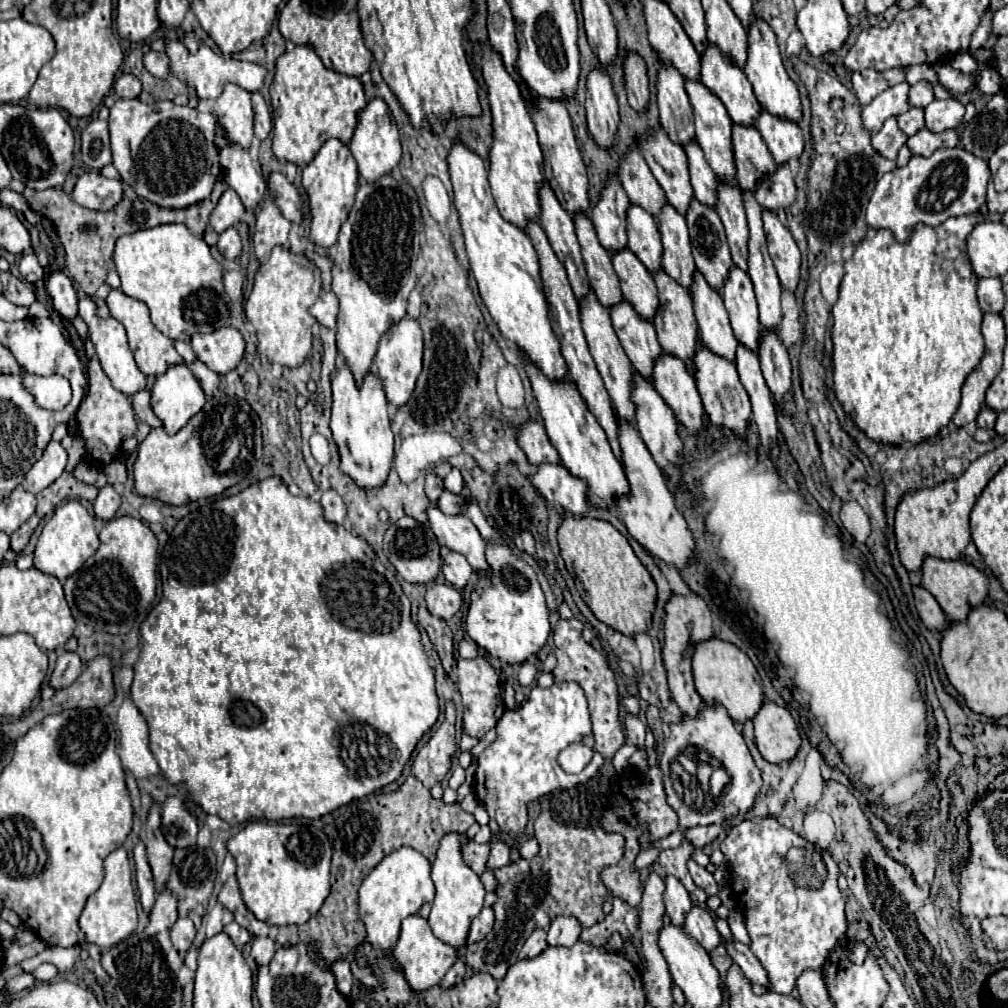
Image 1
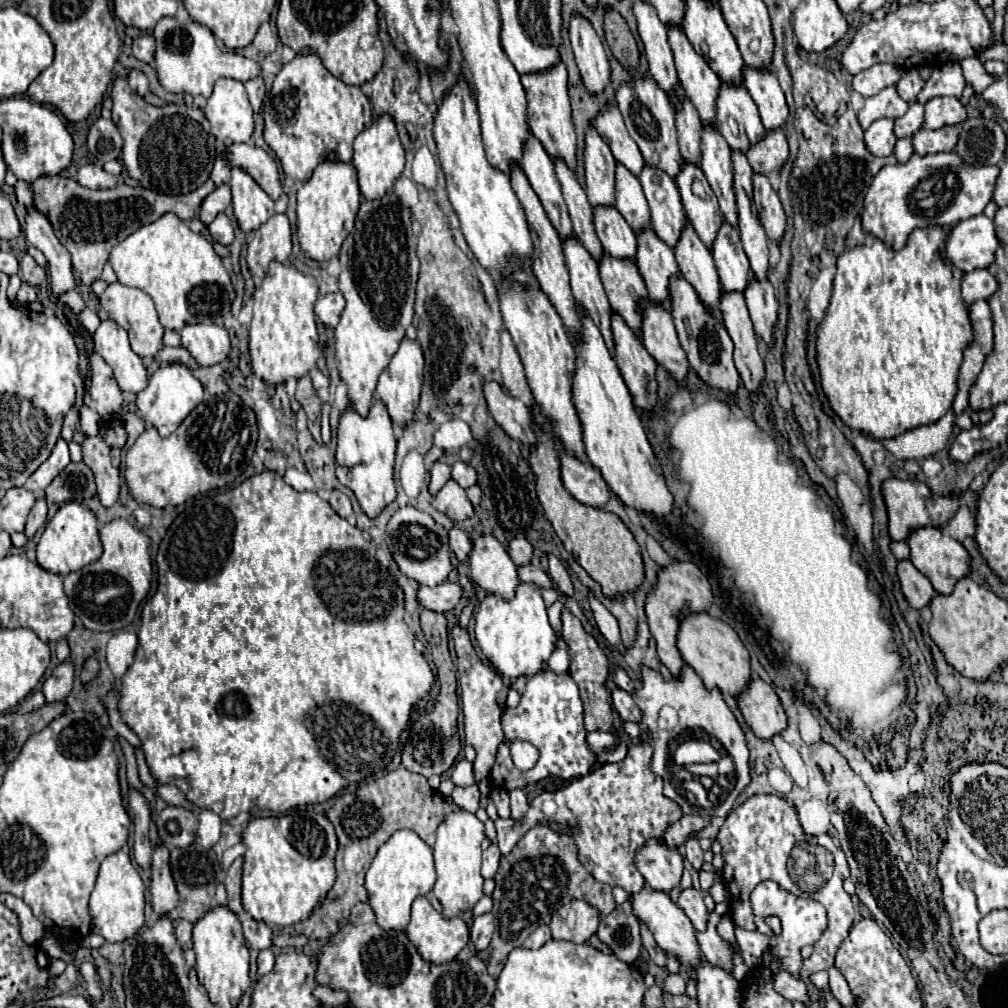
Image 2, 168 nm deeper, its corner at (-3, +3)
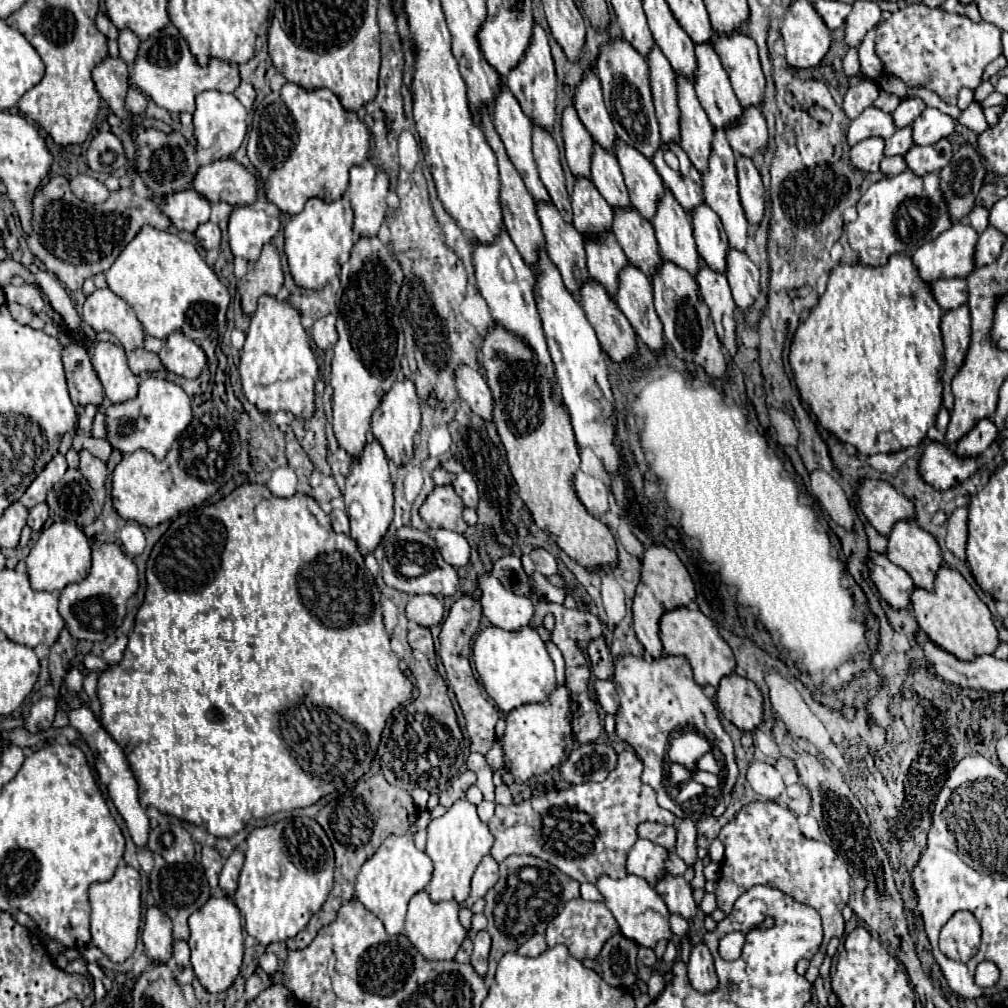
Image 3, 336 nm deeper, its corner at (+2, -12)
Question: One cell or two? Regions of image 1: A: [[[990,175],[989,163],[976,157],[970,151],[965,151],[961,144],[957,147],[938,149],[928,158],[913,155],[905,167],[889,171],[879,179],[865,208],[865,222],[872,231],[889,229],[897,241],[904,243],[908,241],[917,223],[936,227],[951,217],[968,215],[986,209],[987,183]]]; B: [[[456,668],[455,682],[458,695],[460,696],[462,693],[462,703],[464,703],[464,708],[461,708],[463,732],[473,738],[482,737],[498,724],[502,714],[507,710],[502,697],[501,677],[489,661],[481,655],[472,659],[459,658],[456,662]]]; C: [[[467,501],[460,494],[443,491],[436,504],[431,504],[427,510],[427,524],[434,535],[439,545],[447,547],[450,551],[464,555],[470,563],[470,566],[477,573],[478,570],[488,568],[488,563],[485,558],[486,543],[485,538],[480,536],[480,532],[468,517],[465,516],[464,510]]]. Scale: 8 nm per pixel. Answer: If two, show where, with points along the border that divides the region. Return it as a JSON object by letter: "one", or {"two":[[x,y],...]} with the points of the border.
{"A":"one","B":"one","C":{"two":[[435,505],[446,514],[463,513]]}}

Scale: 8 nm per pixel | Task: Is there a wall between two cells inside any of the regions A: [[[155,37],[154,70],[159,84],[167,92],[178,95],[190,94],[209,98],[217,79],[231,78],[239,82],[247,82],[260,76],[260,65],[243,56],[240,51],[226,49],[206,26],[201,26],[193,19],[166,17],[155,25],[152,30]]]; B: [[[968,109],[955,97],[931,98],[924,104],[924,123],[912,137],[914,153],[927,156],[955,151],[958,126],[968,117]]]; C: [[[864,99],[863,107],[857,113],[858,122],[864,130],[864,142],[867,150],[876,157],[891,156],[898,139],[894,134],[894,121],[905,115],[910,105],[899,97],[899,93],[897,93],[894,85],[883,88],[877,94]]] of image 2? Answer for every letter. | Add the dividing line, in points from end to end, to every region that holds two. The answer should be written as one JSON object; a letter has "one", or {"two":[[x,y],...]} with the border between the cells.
{"A":"one","B":{"two":[[957,126],[949,124],[937,129],[923,127]]},"C":{"two":[[894,120],[891,117],[876,119],[864,131]]}}

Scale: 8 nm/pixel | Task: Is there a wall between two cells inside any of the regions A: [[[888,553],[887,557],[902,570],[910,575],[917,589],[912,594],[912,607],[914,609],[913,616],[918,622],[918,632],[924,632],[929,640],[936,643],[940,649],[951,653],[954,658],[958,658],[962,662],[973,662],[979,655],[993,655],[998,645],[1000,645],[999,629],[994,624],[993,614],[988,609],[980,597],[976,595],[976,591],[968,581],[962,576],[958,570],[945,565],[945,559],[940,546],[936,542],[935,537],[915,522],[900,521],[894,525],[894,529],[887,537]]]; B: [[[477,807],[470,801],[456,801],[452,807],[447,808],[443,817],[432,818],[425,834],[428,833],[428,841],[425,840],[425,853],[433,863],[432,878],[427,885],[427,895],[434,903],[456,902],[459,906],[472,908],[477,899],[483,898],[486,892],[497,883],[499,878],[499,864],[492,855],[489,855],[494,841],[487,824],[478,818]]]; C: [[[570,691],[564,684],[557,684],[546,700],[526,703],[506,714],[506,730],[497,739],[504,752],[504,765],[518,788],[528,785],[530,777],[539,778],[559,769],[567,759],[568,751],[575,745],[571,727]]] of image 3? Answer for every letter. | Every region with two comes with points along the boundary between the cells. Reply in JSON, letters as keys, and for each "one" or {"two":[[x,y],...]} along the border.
{"A":{"two":[[944,563],[935,574],[934,588],[931,591],[925,590],[920,586],[917,588]]},"B":{"two":[[488,855],[477,864],[471,876],[470,892],[465,901],[465,906]]},"C":"one"}

